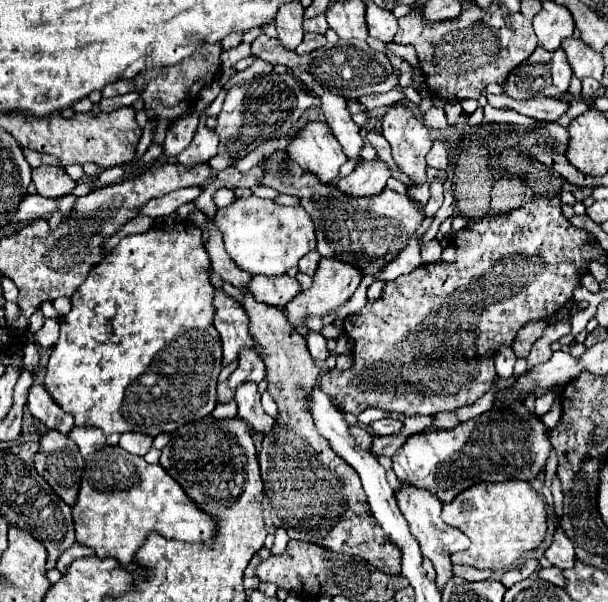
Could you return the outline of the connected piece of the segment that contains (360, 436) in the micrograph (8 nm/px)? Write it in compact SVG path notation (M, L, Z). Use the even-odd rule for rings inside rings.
M355 425L355 427L351 427L351 433L355 435L355 441L357 441L357 445L359 445L361 449L367 449L367 451L371 451L373 437L371 437L371 433L369 433L365 427L359 427L359 425Z

